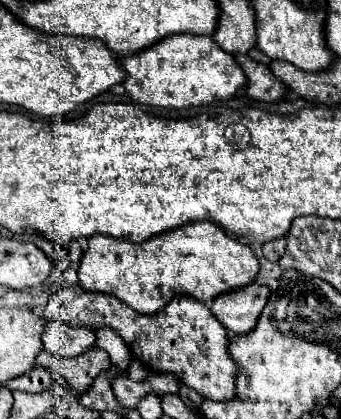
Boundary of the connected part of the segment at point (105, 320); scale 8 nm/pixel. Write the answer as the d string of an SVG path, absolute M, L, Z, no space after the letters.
M75 284L55 292L43 308L43 316L47 320L61 320L63 324L85 326L89 330L109 326L123 338L123 342L131 348L131 354L139 358L147 370L155 374L173 374L185 386L215 402L229 402L237 398L237 366L229 354L227 332L211 310L197 300L177 296L161 308L161 312L139 314L111 294L87 292Z

